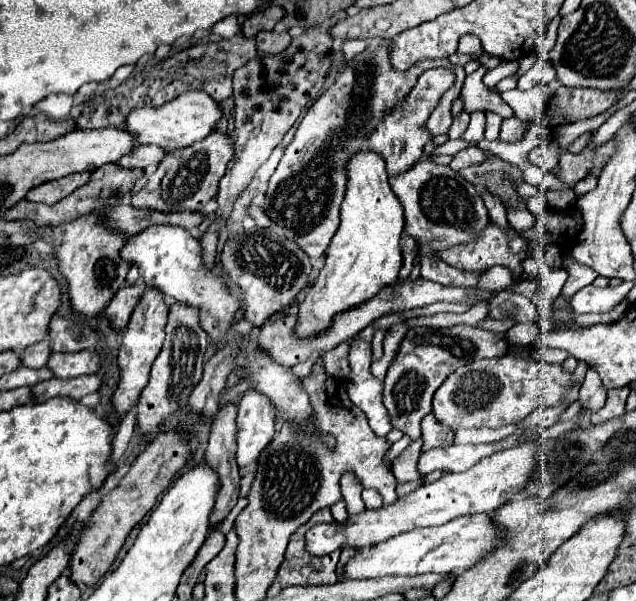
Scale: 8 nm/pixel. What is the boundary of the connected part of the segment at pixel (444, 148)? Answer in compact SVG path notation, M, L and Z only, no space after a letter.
M448 140L446 144L442 144L442 146L436 148L436 154L450 154L450 156L454 156L456 152L460 152L466 146L470 146L470 144L466 144L464 140Z

